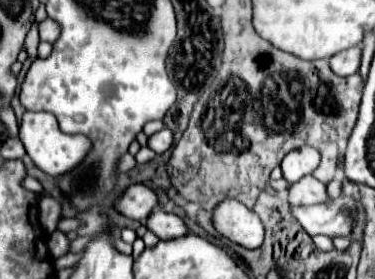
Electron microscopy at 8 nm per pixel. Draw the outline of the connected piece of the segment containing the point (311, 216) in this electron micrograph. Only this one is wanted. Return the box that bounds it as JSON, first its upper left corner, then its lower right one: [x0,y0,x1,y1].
[291,196,355,236]

